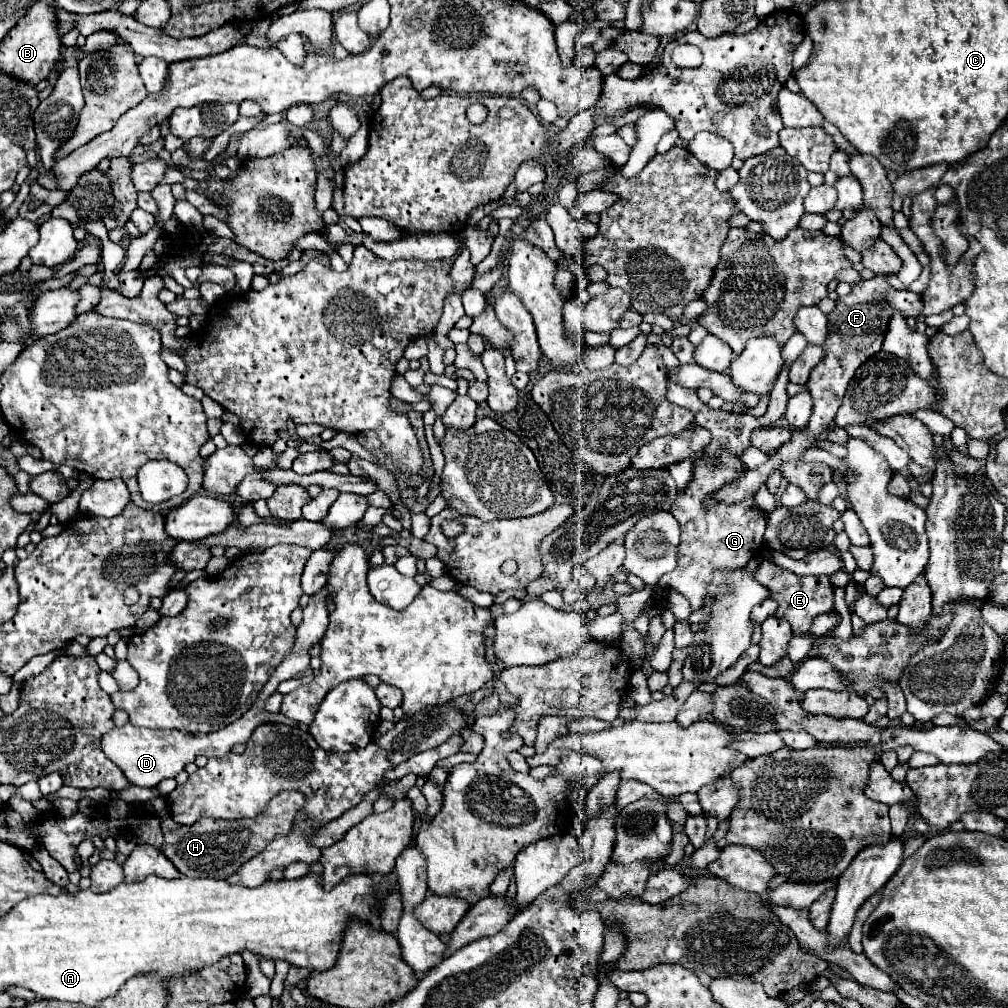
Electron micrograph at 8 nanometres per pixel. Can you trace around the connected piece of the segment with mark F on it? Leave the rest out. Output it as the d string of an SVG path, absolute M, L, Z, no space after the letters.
M875 275L867 281L859 281L853 285L851 293L845 297L839 297L835 303L833 313L827 315L829 319L829 327L833 327L823 343L825 355L819 361L819 365L811 371L811 377L807 381L807 387L811 391L813 397L813 415L811 421L807 425L807 431L795 431L793 439L785 445L779 447L779 453L769 457L767 463L759 465L757 469L745 471L745 477L739 479L737 483L725 485L723 489L719 489L711 499L705 501L705 505L709 505L711 501L717 503L737 503L743 501L747 497L755 497L755 493L759 491L759 487L765 483L767 475L777 471L781 463L785 461L799 461L803 457L803 453L813 445L813 441L819 437L819 433L823 433L827 427L831 427L833 417L837 413L837 409L841 407L845 389L849 385L849 381L853 379L853 373L857 367L861 367L869 357L873 357L873 353L881 351L883 339L885 339L885 329L889 325L889 317L893 317L893 313L901 313L903 317L911 317L911 315L919 315L923 309L923 301L921 295L909 291L909 289L895 289L887 283L889 275Z

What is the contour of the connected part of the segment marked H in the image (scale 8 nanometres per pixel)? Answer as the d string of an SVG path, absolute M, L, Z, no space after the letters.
M283 791L269 801L269 807L263 815L255 819L235 819L235 821L219 821L219 819L201 819L197 825L177 825L171 817L161 821L163 845L161 851L165 857L179 869L185 877L211 877L223 879L239 869L245 861L261 853L265 845L281 833L287 833L293 825L293 819L299 809L305 807L305 795L299 791Z

